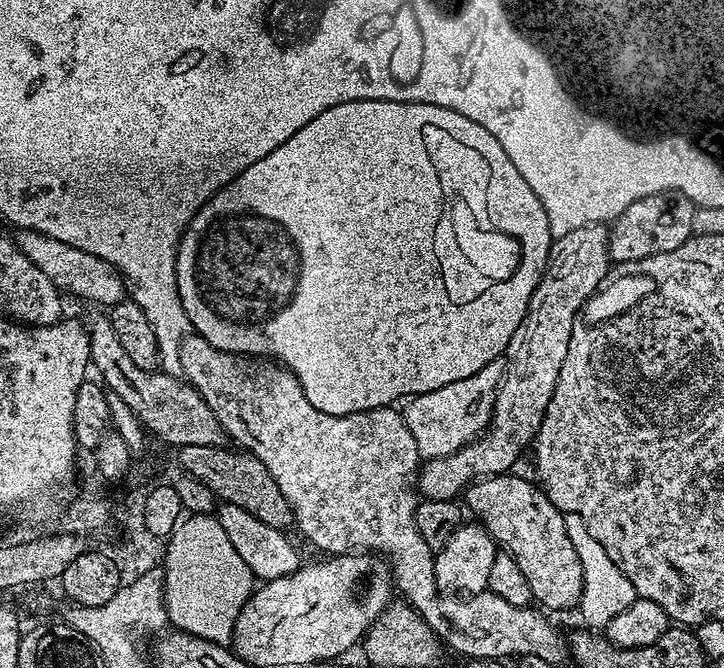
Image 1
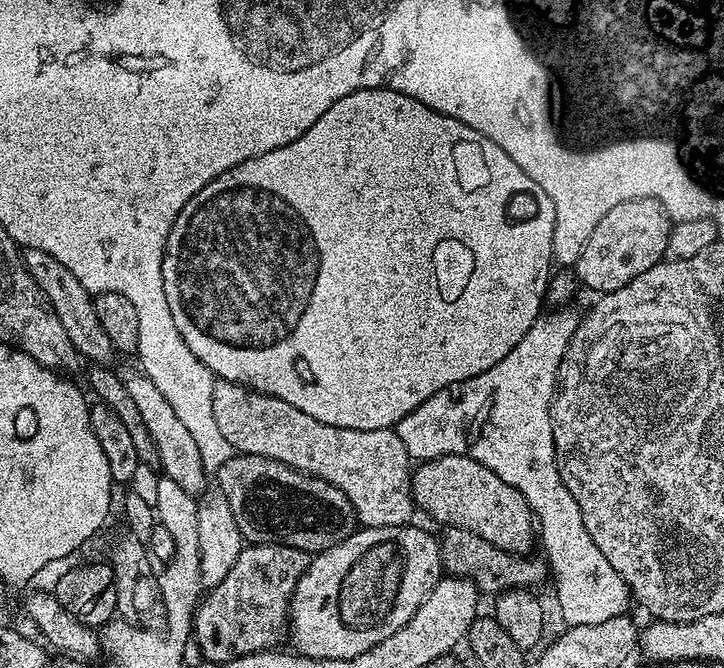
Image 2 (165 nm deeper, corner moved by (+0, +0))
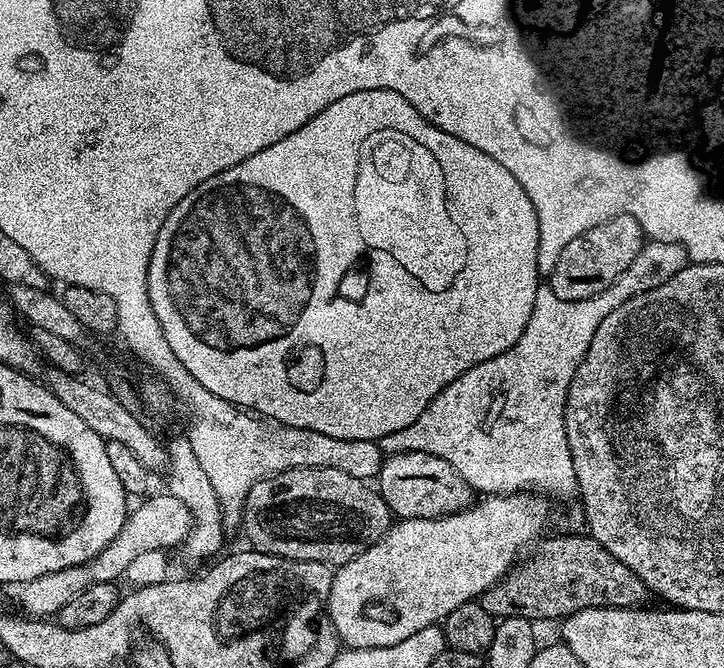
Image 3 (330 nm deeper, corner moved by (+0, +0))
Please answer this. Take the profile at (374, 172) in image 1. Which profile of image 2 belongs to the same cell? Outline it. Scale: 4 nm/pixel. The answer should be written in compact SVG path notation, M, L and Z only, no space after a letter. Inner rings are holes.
M385 87L363 88L357 92L346 94L346 98L338 98L338 102L334 102L334 106L330 106L330 110L326 110L326 114L322 114L322 118L318 118L318 122L314 122L314 126L310 126L310 130L306 130L306 134L294 138L294 142L290 142L278 150L258 154L254 158L226 170L221 176L214 178L214 182L202 186L202 190L198 190L198 194L194 194L194 198L190 198L186 202L186 206L182 206L178 218L170 230L168 241L164 247L162 286L166 286L166 302L170 302L170 315L174 317L174 326L178 326L178 334L182 334L182 342L186 342L186 346L190 346L194 358L198 358L198 362L205 364L211 370L213 377L229 380L235 384L244 384L255 392L265 392L268 396L282 398L286 402L290 402L290 406L298 406L298 410L302 410L302 414L310 414L310 418L318 418L318 422L326 422L326 426L338 426L350 430L382 430L383 428L395 428L396 423L403 416L410 414L418 406L422 406L422 402L426 402L426 398L438 394L438 390L490 370L490 366L502 362L502 358L506 358L506 354L510 354L510 350L514 350L514 346L518 346L518 342L522 342L522 338L528 333L530 326L534 326L534 322L542 314L542 309L546 304L548 282L554 268L552 247L554 246L555 229L554 202L550 202L546 190L542 190L542 186L538 186L538 182L534 182L534 178L530 178L530 174L526 174L522 170L522 166L518 166L518 162L514 162L514 158L510 158L510 154L506 154L506 150L502 150L502 146L498 146L494 142L490 142L490 138L478 134L478 130L470 130L470 126L466 126L446 114L430 110L430 106L426 106L406 94Z

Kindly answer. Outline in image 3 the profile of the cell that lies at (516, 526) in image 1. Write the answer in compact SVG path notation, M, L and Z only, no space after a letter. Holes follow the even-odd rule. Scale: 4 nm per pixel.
M393 452L380 467L378 491L393 517L401 520L449 516L463 512L473 503L472 487L442 458L421 452Z

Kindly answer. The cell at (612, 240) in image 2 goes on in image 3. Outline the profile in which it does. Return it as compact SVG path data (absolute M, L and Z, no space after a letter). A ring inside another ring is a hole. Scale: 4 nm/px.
M618 214L594 226L594 230L578 234L578 238L574 238L574 242L569 242L566 250L562 250L558 262L554 262L550 277L554 294L566 302L578 302L606 290L606 286L610 286L610 282L614 282L614 278L618 278L618 274L622 274L622 270L626 270L634 258L638 258L638 250L642 250L645 242L642 226L630 214Z

